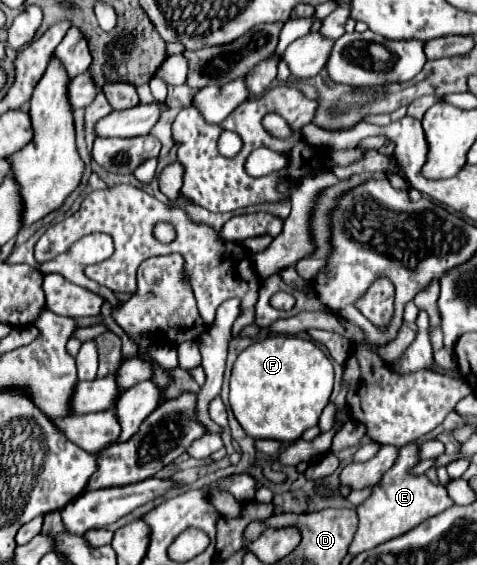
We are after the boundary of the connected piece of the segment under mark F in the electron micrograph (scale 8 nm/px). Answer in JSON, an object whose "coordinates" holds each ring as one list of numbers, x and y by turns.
{"coordinates":[[270,335,246,347,232,369,230,407,246,435,254,439,294,441,304,429,318,425,334,385,330,359,312,341,298,335]]}

